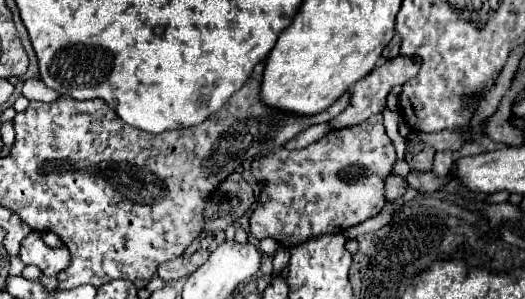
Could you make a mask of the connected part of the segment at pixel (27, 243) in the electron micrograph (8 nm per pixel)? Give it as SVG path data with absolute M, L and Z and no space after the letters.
M29 232L29 236L23 238L19 258L25 264L39 266L45 276L57 276L71 262L71 254L69 254L69 250L65 246L61 246L61 248L49 248L41 240L39 232Z

